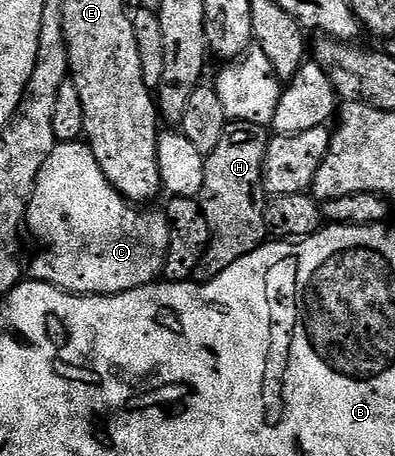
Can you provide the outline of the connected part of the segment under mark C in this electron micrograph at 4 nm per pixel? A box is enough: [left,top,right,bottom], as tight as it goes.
[27,141,170,294]

